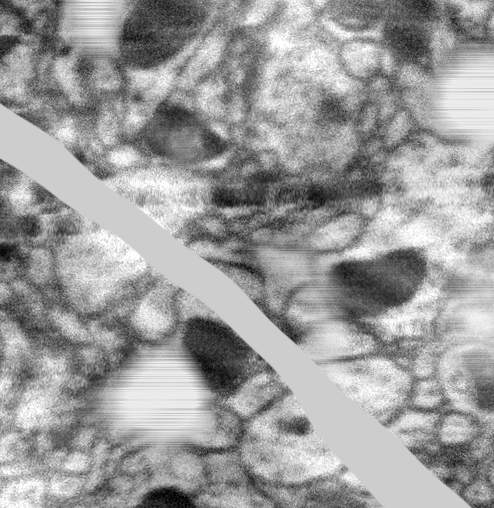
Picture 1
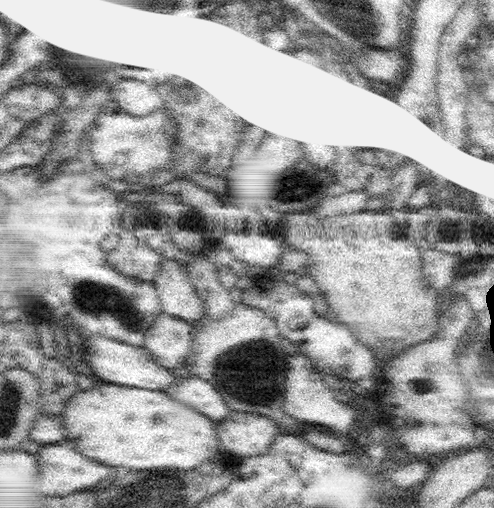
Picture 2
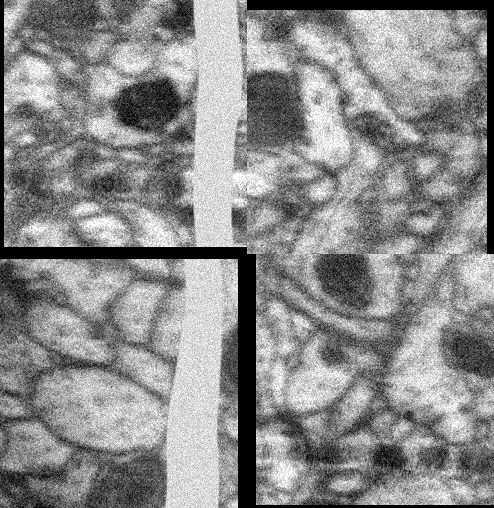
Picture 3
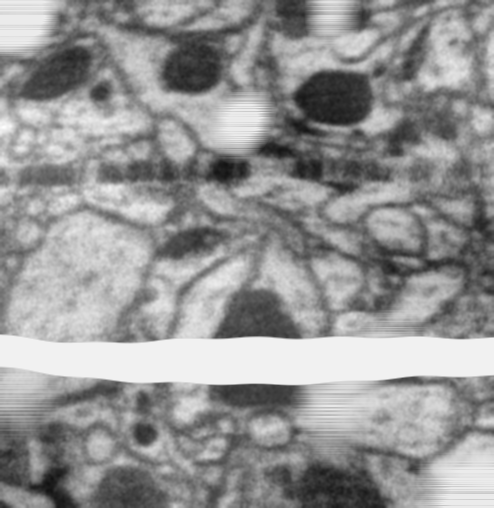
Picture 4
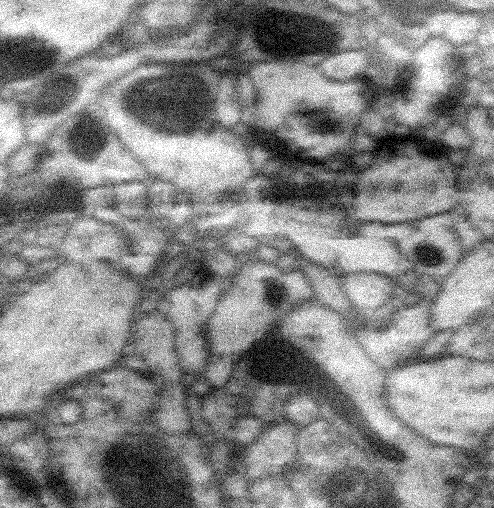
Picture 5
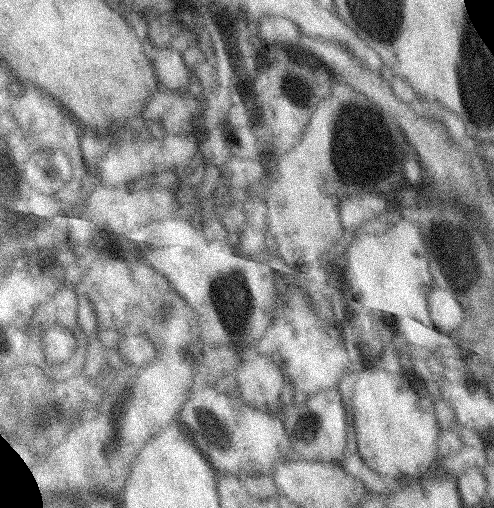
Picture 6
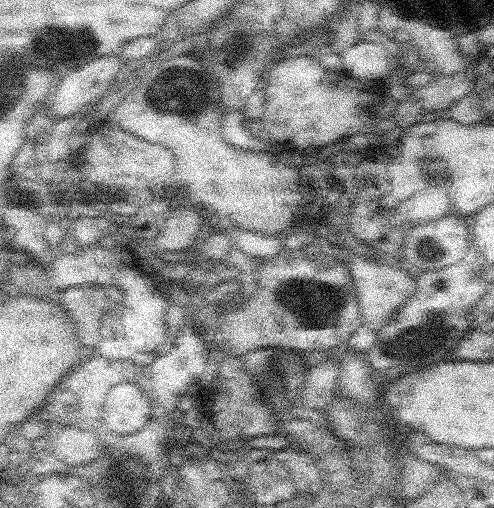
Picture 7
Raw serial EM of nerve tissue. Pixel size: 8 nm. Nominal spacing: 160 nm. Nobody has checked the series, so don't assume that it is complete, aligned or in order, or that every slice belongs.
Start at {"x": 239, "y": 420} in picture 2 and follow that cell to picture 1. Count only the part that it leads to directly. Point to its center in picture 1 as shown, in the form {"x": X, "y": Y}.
{"x": 215, "y": 427}

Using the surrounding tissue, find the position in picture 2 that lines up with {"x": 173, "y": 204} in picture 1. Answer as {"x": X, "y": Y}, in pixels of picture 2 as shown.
{"x": 320, "y": 240}

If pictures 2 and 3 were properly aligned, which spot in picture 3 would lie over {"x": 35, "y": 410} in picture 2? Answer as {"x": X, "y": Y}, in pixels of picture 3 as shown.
{"x": 21, "y": 391}

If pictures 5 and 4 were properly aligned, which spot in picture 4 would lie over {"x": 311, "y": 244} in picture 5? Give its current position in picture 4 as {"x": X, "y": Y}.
{"x": 296, "y": 220}

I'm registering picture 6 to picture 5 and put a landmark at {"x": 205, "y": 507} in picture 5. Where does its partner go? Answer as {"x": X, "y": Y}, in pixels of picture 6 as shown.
{"x": 4, "y": 269}

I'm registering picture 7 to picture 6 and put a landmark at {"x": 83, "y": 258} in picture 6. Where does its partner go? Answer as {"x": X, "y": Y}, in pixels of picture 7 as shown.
{"x": 198, "y": 430}

